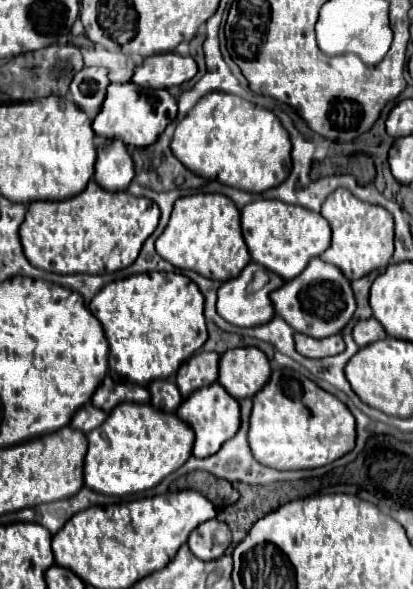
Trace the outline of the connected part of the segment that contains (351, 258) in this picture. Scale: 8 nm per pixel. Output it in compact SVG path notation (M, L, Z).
M337 189L325 199L321 215L333 231L331 245L321 259L335 265L349 281L361 279L373 269L385 269L389 265L393 255L393 217L387 209L363 203L347 189Z

